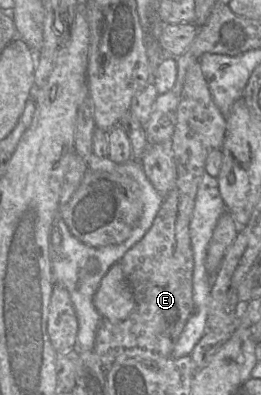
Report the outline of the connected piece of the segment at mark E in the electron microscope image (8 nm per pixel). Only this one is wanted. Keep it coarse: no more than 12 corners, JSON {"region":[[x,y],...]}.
{"region":[[199,59],[171,139],[175,186],[120,260],[134,295],[94,351],[162,366],[193,310],[189,228],[227,118]]}

